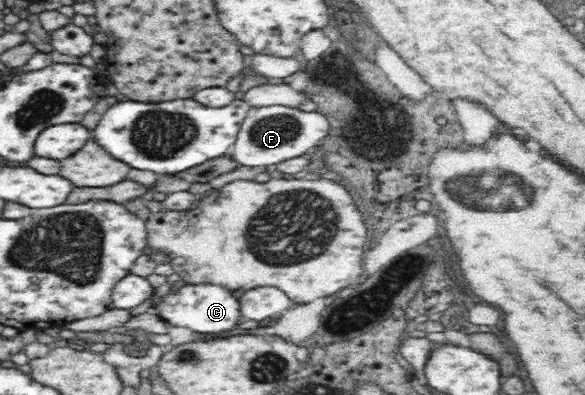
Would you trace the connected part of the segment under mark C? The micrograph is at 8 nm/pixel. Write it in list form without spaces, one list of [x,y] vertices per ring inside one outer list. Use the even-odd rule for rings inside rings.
[[[186,283],[176,291],[169,291],[156,303],[153,312],[169,326],[188,327],[196,333],[206,333],[206,335],[234,331],[244,321],[234,291],[230,291],[224,285],[212,285],[212,283],[196,283],[196,285]]]

